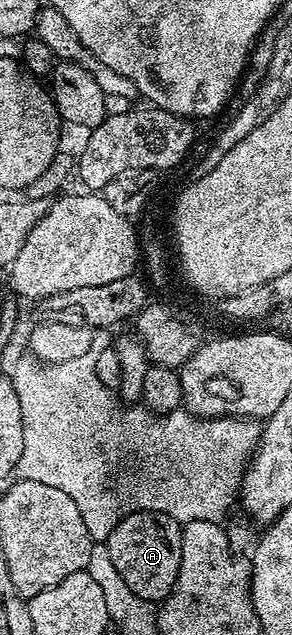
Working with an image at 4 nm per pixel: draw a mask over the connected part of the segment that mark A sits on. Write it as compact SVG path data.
M130 512L105 541L107 556L132 596L148 602L161 602L173 590L181 570L181 534L178 520L160 512Z

